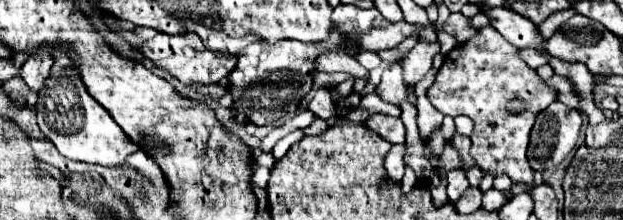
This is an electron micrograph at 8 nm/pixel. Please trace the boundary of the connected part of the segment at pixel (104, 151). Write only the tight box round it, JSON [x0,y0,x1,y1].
[38,51,140,167]

